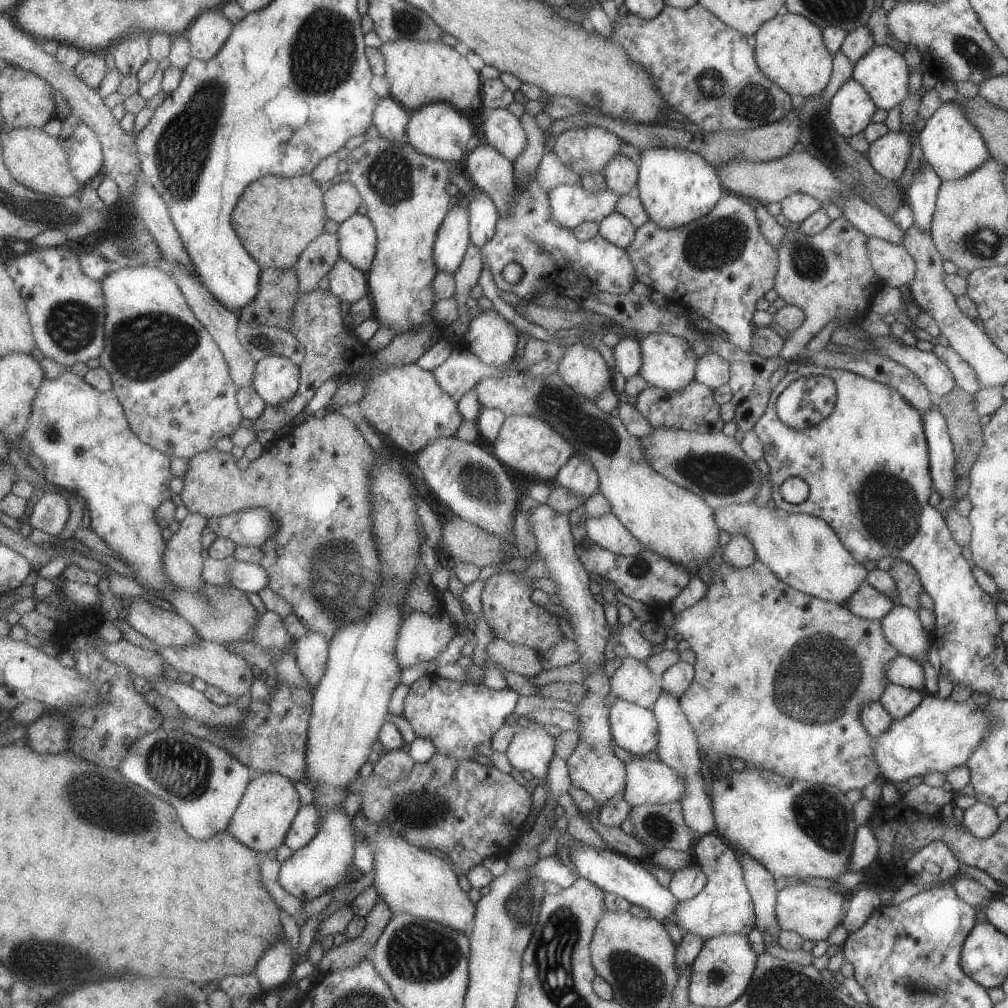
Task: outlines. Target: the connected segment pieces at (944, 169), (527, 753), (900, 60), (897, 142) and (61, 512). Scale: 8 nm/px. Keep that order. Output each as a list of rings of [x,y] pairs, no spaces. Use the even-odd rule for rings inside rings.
[[[945,101],[926,120],[918,134],[922,158],[941,181],[952,181],[968,175],[990,158],[986,144],[978,130],[966,119],[957,102]]]
[[[541,726],[538,728],[525,727],[522,728],[519,732],[517,731],[517,733],[514,733],[510,744],[506,749],[505,756],[512,768],[515,770],[519,772],[528,770],[530,778],[535,777],[545,782],[548,762],[554,754],[553,743],[554,738],[548,736]]]
[[[873,46],[855,64],[852,77],[871,97],[876,108],[888,111],[909,93],[905,59],[889,47]]]
[[[887,131],[868,146],[867,158],[873,170],[885,180],[897,182],[906,169],[911,143],[900,131]]]
[[[47,492],[34,505],[29,518],[32,527],[55,536],[61,534],[70,519],[67,493]]]

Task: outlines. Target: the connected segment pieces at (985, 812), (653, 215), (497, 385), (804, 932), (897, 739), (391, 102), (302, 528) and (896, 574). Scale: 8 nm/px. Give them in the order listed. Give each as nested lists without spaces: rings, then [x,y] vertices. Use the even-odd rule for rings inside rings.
[[[975,801],[962,813],[962,825],[977,838],[989,837],[999,826],[1000,819],[992,806]]]
[[[681,149],[640,151],[635,196],[641,201],[648,220],[658,227],[674,229],[705,216],[725,192],[716,170],[698,154]]]
[[[514,372],[511,373],[509,376],[501,375],[500,377],[485,377],[482,378],[476,386],[477,391],[477,400],[478,403],[486,409],[497,409],[500,410],[505,417],[511,415],[529,415],[535,419],[539,419],[541,421],[545,421],[549,423],[549,426],[552,426],[563,438],[566,438],[574,448],[575,453],[582,454],[584,457],[587,457],[593,468],[596,470],[598,476],[598,488],[599,492],[608,500],[610,504],[610,512],[613,513],[625,528],[642,544],[644,549],[649,549],[651,552],[658,554],[668,560],[669,562],[680,564],[682,567],[687,567],[691,569],[694,573],[695,567],[701,565],[702,562],[707,562],[708,558],[711,558],[711,554],[713,551],[720,550],[721,547],[719,546],[719,527],[716,525],[713,511],[710,506],[696,494],[677,486],[674,482],[663,478],[660,474],[657,474],[648,464],[647,461],[643,458],[642,450],[638,441],[638,438],[631,436],[627,429],[623,426],[619,417],[612,416],[610,413],[605,413],[601,411],[593,401],[587,400],[582,396],[579,396],[574,390],[571,390],[569,386],[567,386],[561,378],[559,378],[558,373],[550,374],[544,378],[536,378],[536,376],[529,375],[523,376],[522,373]]]
[[[797,883],[776,891],[774,911],[780,930],[793,931],[803,940],[813,940],[813,942],[825,940],[837,924],[842,924],[844,915],[841,912],[841,904],[844,895],[831,887],[819,888],[815,885]]]
[[[924,691],[921,702],[909,713],[900,719],[892,719],[889,728],[878,736],[872,738],[873,756],[879,769],[880,780],[903,782],[908,778],[924,777],[932,772],[947,774],[957,767],[965,767],[965,762],[977,745],[985,738],[990,727],[986,708],[979,708],[970,697],[961,702],[955,702],[950,697],[938,697],[936,694]]]
[[[387,94],[380,105],[375,108],[373,125],[377,132],[394,143],[407,144],[408,124],[411,122],[412,112]]]
[[[329,408],[321,420],[307,420],[301,426],[293,428],[291,434],[276,436],[274,440],[265,445],[261,456],[252,461],[245,470],[241,470],[237,466],[237,459],[233,454],[220,451],[217,448],[197,454],[190,460],[190,469],[184,476],[185,490],[182,492],[181,497],[189,512],[202,514],[208,519],[211,517],[224,517],[253,507],[263,507],[270,510],[274,517],[279,519],[280,529],[273,538],[270,538],[261,547],[264,550],[264,557],[260,563],[269,571],[269,588],[290,604],[293,608],[293,613],[309,632],[320,632],[331,642],[334,634],[339,632],[340,628],[361,620],[376,605],[374,594],[382,578],[380,577],[380,556],[372,533],[372,518],[370,517],[372,513],[370,472],[375,465],[376,450],[367,442],[358,426],[350,418],[343,416],[337,409]]]
[[[901,559],[895,560],[888,573],[893,577],[898,597],[899,605],[909,607],[911,610],[917,611],[919,606],[919,592],[922,586],[918,574],[912,566],[909,566]]]

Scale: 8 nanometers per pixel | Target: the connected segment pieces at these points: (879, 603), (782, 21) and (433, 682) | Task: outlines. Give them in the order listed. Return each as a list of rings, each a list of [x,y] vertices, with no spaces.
[[[863,581],[846,598],[844,604],[857,618],[879,621],[893,608],[894,601]]]
[[[783,6],[772,19],[759,25],[754,37],[754,61],[765,78],[796,101],[819,96],[831,74],[832,54],[825,48],[821,29],[817,25],[787,12]]]
[[[435,672],[411,684],[404,717],[411,724],[415,736],[431,739],[437,753],[460,761],[473,761],[479,754],[491,754],[491,734],[499,730],[505,716],[514,712],[517,693],[508,687],[493,690],[485,685],[454,681]]]

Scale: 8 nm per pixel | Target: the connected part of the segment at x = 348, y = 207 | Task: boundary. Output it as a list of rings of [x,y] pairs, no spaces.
[[[340,181],[324,196],[328,218],[341,224],[348,221],[364,204],[363,195],[351,181]]]

